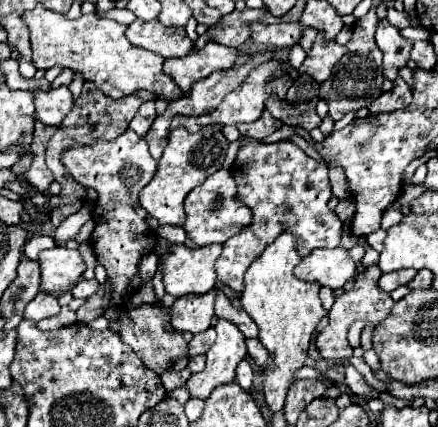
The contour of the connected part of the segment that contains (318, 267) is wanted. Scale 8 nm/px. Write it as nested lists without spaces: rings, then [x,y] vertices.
[[[343,247],[315,249],[295,267],[295,277],[301,281],[315,281],[321,287],[341,289],[347,279],[355,275],[355,261]]]

